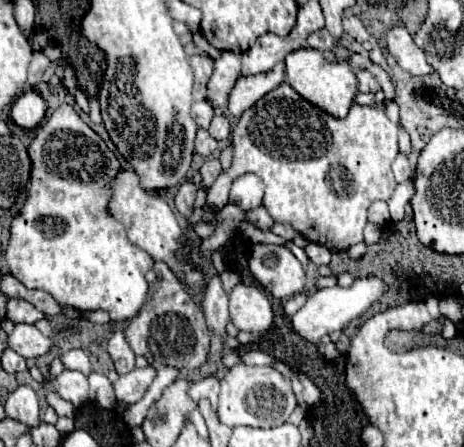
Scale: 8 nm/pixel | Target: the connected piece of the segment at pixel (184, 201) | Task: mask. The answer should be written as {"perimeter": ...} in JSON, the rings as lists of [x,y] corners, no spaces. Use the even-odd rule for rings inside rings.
{"perimeter":[[[183,182],[175,194],[175,206],[185,218],[193,212],[195,194],[197,194],[197,186],[193,182]]]}

